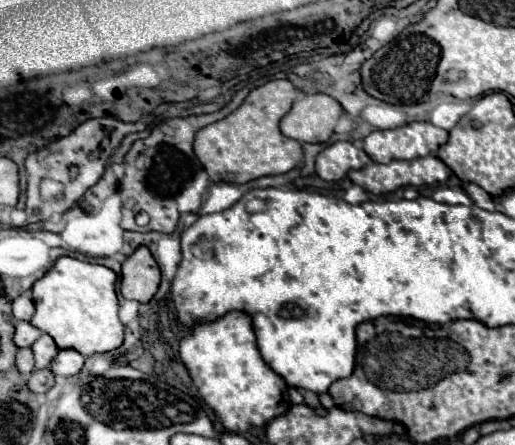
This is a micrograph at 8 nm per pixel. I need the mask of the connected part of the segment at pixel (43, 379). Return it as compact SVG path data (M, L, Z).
M35 370L27 384L29 384L29 390L35 394L47 392L53 386L53 374L49 370Z

